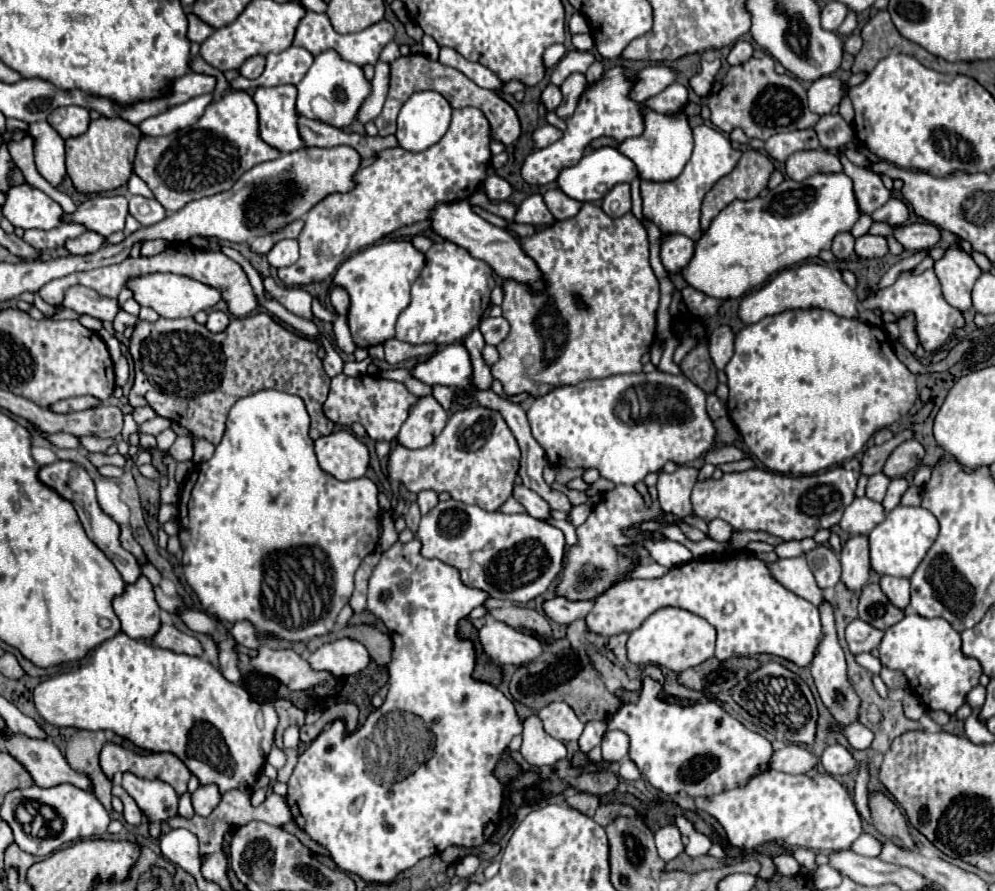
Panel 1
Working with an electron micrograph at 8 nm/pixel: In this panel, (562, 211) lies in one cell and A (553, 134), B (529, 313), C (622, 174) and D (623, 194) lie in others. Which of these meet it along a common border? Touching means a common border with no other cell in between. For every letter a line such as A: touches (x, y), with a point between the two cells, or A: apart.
A: apart
B: touches (572, 216)
C: touches (568, 195)
D: apart

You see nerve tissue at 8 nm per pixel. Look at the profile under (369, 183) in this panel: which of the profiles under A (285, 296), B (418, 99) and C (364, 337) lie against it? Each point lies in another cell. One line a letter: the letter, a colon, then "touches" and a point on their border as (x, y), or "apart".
A: touches (291, 286)
B: touches (433, 143)
C: touches (356, 252)

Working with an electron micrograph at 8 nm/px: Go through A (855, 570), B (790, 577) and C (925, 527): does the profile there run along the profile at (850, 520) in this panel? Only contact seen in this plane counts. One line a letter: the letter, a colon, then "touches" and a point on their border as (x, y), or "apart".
A: touches (858, 533)
B: apart
C: touches (878, 523)

